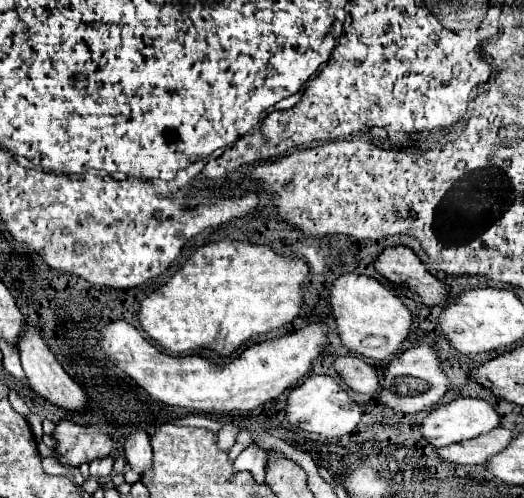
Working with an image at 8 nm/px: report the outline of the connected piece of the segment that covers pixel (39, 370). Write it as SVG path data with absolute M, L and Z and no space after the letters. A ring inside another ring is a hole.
M30 325L24 327L24 333L22 333L22 339L20 339L20 345L18 345L18 353L20 353L20 359L22 359L22 367L26 371L26 377L30 379L30 385L40 399L44 399L44 401L48 401L48 403L52 403L52 405L56 405L64 411L70 411L70 413L82 413L82 411L88 409L86 393L80 389L80 385L74 379L70 379L64 373L64 369L56 361L54 353L46 347L42 337L38 335L36 327L30 327Z

